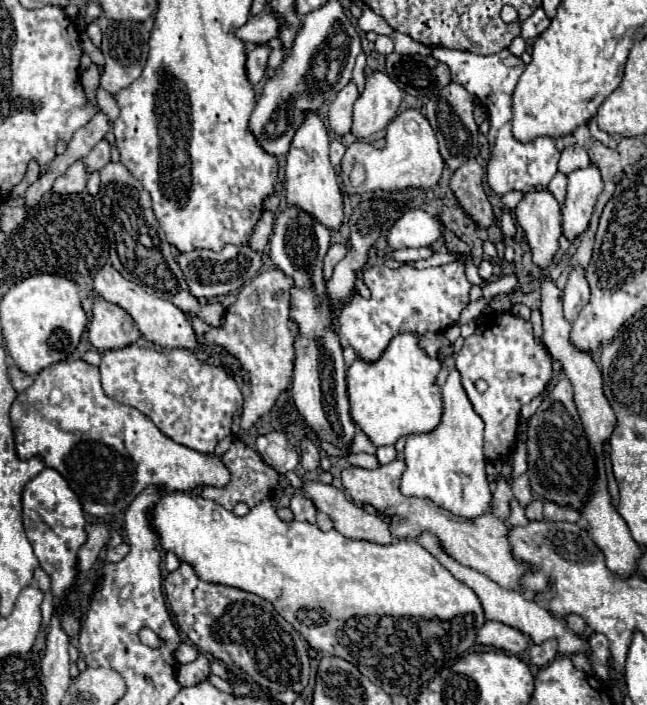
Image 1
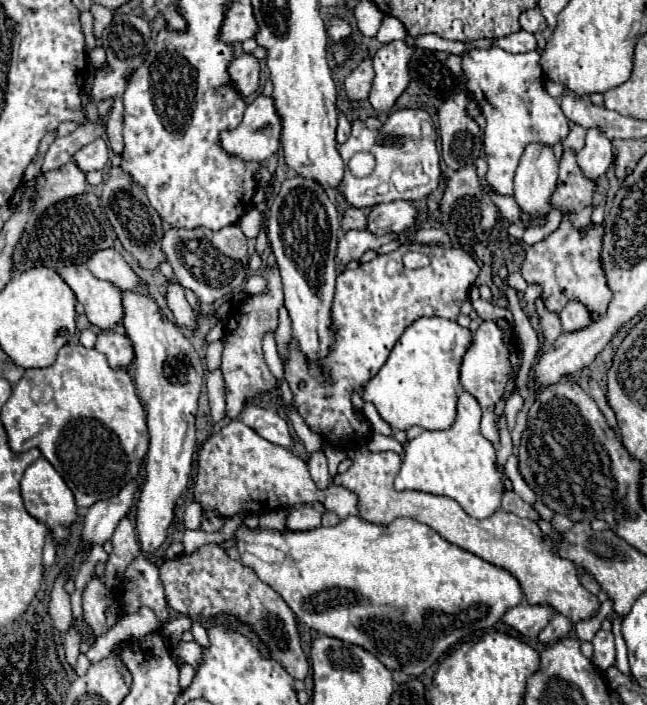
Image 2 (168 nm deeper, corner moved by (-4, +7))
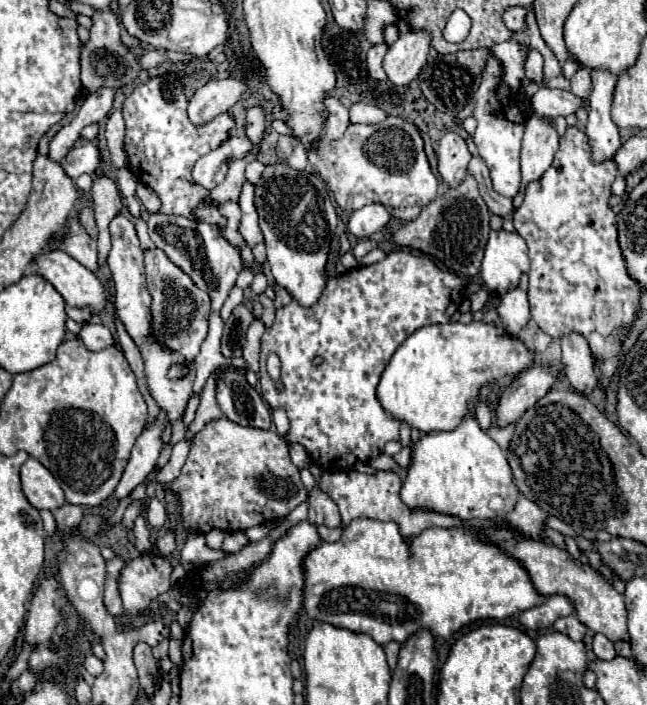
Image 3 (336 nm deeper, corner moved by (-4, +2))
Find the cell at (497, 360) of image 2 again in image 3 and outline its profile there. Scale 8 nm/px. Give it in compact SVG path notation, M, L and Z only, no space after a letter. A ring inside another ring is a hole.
M479 399L479 401L475 403L475 417L477 417L479 427L481 427L483 431L487 431L487 429L493 425L493 413L491 413L489 405L487 405L483 399Z

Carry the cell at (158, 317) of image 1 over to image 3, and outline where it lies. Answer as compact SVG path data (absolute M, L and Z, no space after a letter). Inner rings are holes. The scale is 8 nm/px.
M71 217L67 223L67 235L65 235L65 251L77 259L81 265L85 265L89 271L97 273L97 249L95 241L81 229L77 217Z

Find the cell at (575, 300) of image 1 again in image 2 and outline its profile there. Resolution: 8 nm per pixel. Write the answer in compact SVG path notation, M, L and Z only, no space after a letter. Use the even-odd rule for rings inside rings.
M577 302L567 304L563 308L563 312L559 314L559 318L561 318L561 326L565 332L575 332L575 330L581 330L581 328L591 324L589 314L585 312L585 306L577 304Z

